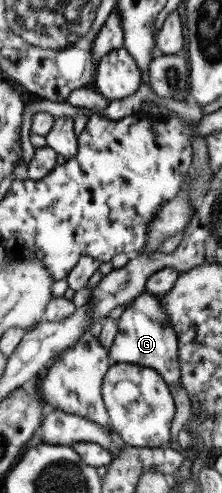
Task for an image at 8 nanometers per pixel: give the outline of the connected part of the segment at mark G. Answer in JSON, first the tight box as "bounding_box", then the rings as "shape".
{"bounding_box":[107,292,180,387],"shape":[[[142,292],[131,302],[117,318],[117,331],[107,353],[115,363],[131,363],[149,367],[158,372],[168,387],[173,386],[180,377],[177,360],[178,340],[170,327],[170,319],[167,319],[161,307],[161,299],[158,294]]]}

